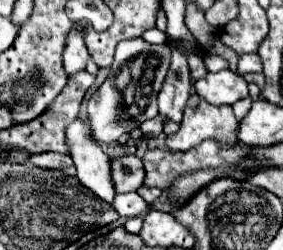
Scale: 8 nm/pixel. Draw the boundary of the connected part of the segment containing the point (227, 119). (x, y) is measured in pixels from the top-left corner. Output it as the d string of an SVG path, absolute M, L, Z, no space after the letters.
M193 93L185 105L183 121L177 133L167 135L167 147L173 151L187 151L203 139L217 139L221 143L235 143L235 115L229 105L213 105Z

